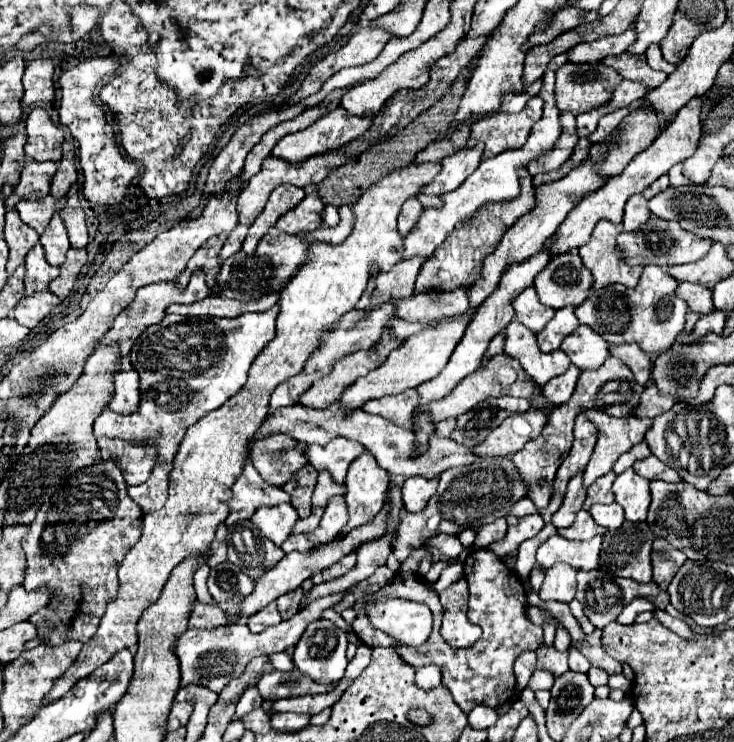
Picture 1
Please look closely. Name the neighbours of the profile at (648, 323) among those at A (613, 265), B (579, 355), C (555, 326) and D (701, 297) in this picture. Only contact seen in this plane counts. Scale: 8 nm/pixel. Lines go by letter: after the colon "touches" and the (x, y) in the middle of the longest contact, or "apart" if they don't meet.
A: touches (621, 284)
B: touches (595, 332)
C: touches (575, 316)
D: touches (679, 297)

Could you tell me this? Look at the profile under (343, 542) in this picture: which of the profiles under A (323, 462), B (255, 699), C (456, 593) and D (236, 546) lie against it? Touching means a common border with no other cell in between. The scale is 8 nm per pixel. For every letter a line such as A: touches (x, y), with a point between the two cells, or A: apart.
A: apart
B: apart
C: apart
D: touches (271, 568)

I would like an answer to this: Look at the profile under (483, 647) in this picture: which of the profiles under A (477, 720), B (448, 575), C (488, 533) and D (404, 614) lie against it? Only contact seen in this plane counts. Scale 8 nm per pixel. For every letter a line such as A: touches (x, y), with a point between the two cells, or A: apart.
A: touches (483, 705)
B: touches (463, 570)
C: touches (480, 547)
D: touches (394, 636)

